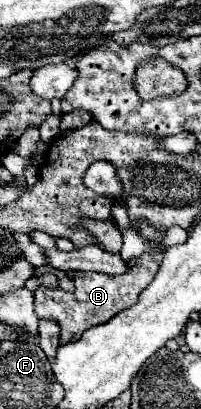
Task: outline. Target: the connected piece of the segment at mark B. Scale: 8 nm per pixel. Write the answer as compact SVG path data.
M150 252L142 254L140 258L130 260L130 270L128 274L122 274L120 278L112 278L108 274L80 274L74 272L74 292L64 292L64 290L46 290L38 288L34 292L36 296L36 314L38 318L54 318L60 324L60 344L80 340L84 330L108 322L112 316L118 314L118 308L130 308L132 304L138 302L140 292L144 286L152 282L152 278L158 272L162 252Z

